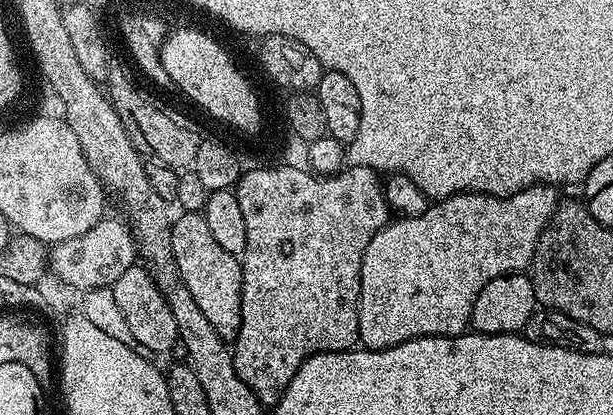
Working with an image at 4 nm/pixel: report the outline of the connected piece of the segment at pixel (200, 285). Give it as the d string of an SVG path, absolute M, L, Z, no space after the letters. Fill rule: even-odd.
M181 212L178 215L172 219L171 248L183 284L187 284L187 292L191 292L203 316L211 320L211 328L215 328L221 338L236 339L241 327L241 259L224 250L215 236L211 236L204 213Z

